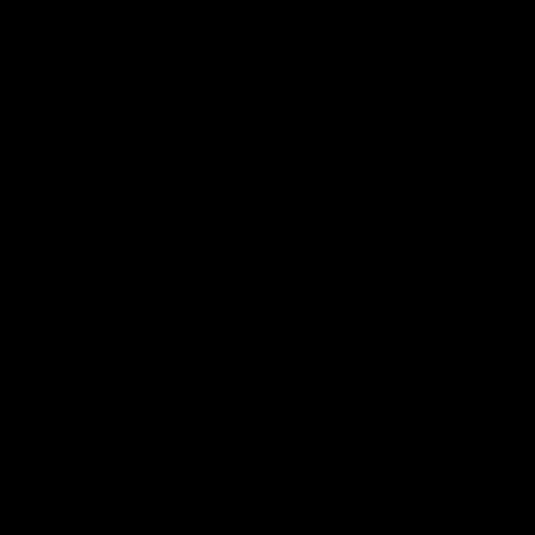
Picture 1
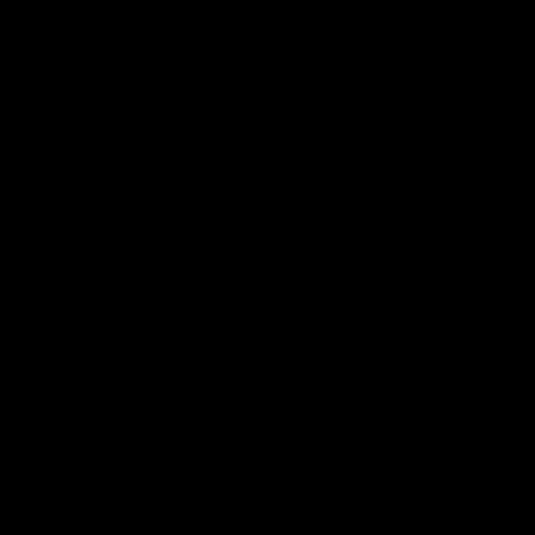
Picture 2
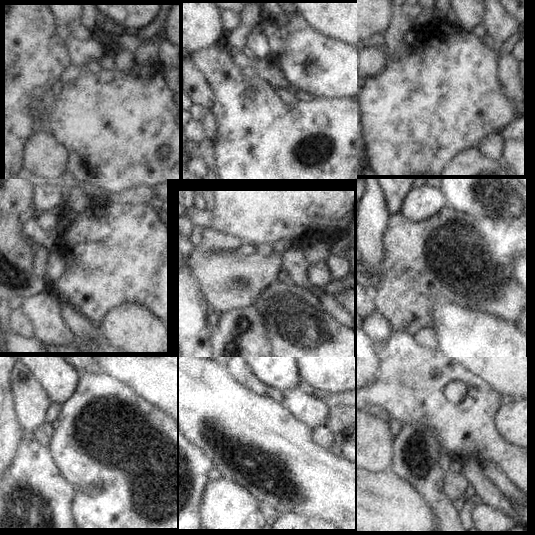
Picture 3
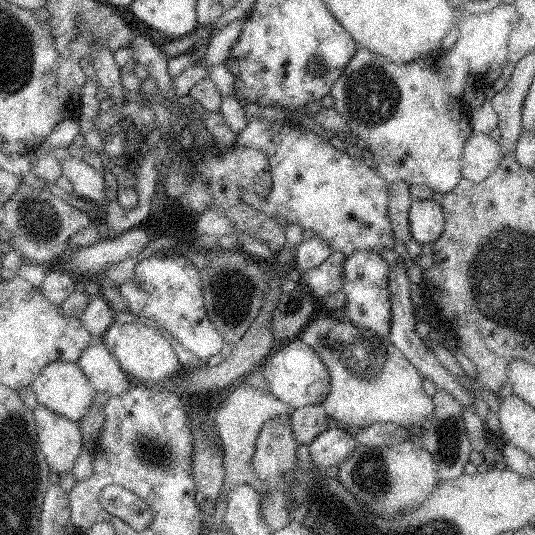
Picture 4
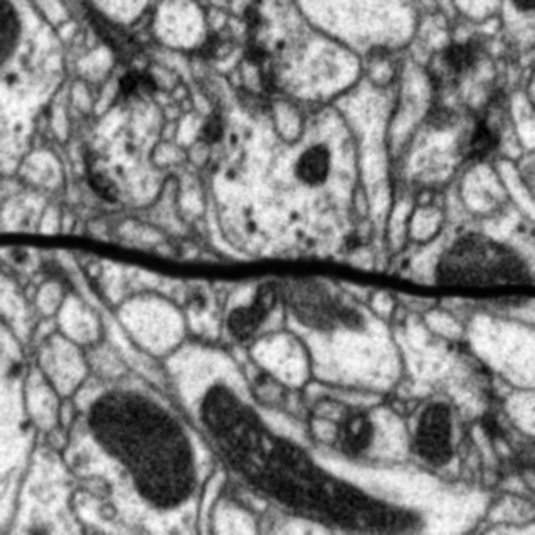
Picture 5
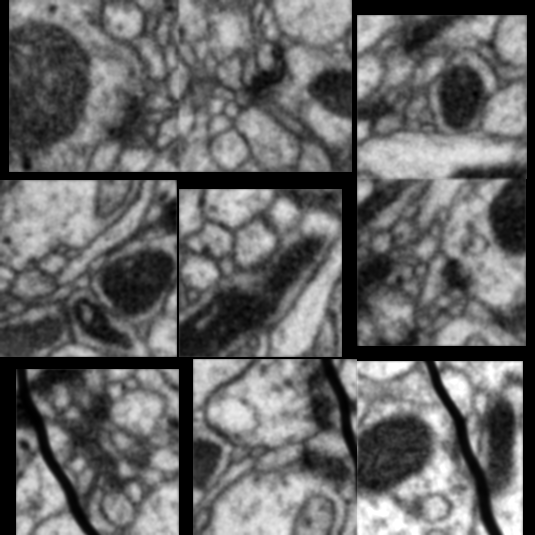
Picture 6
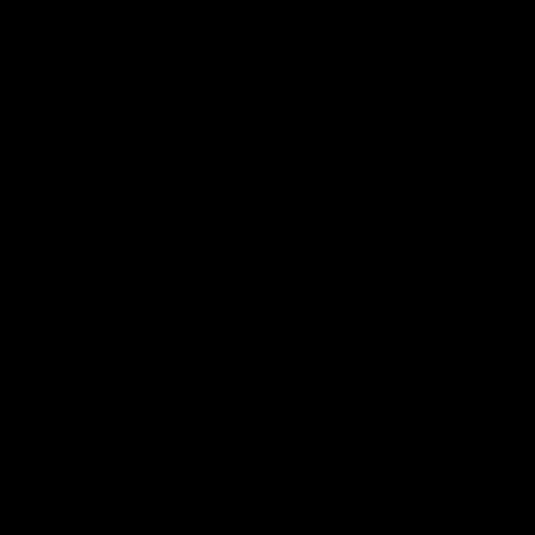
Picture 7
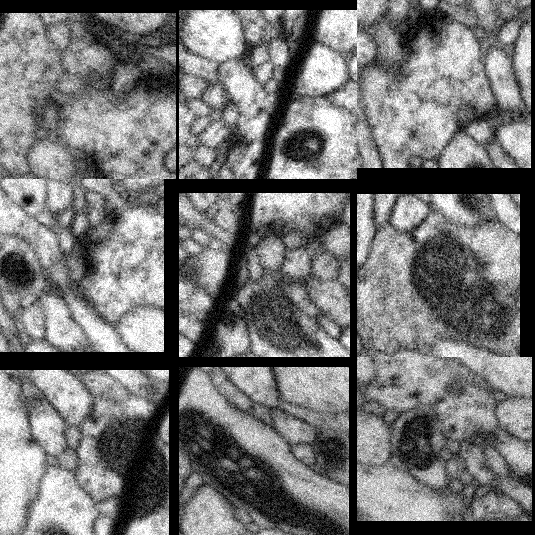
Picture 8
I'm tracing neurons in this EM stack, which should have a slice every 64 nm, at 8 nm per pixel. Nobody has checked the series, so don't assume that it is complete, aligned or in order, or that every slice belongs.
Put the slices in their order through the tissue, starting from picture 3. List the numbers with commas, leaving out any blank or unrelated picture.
3, 8, 5, 6, 4

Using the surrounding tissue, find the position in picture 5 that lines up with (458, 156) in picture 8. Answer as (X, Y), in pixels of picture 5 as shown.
(473, 185)

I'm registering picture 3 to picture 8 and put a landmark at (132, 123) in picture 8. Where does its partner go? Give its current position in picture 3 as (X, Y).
(124, 115)

